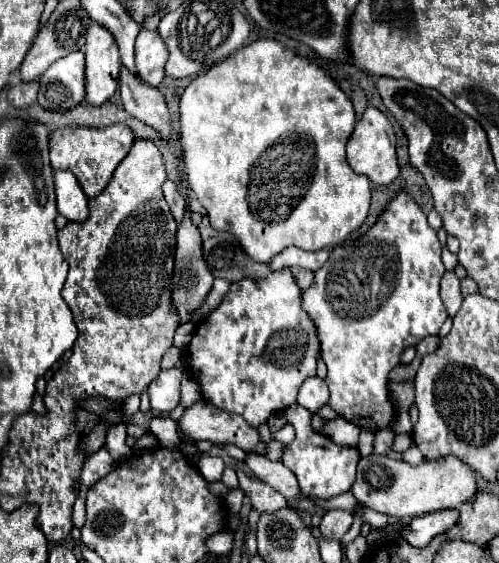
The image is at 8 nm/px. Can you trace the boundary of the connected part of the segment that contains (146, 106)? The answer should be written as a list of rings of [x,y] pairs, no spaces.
[[[121,66],[119,90],[121,90],[123,108],[131,116],[153,126],[163,138],[167,138],[167,140],[171,138],[169,110],[167,110],[165,98],[161,96],[161,92],[157,88],[147,86],[133,72],[129,72],[125,66]]]

